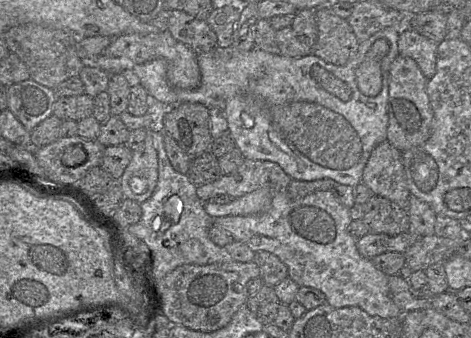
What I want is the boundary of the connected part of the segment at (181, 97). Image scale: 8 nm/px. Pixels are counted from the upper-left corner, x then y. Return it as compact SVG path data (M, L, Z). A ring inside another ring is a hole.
M389 27L376 32L369 39L360 43L355 56L343 66L328 63L313 52L300 58L293 58L282 54L272 54L258 48L240 51L233 48L232 45L226 48L216 46L212 52L197 54L201 83L195 89L182 89L172 86L167 79L168 63L163 57L157 57L142 64L134 64L127 58L101 54L86 62L110 75L128 74L133 82L138 82L145 88L152 102L166 105L189 102L201 103L208 108L224 108L228 121L228 131L234 139L236 147L240 149L246 159L275 162L292 180L332 179L340 184L355 187L362 181L363 170L373 149L387 140L389 72L392 62L400 55L398 39L404 30L398 27ZM379 39L386 39L390 48L381 63L382 90L377 96L369 97L362 94L358 88L356 70L363 62L368 50ZM314 65L325 68L343 80L352 90L351 99L342 101L323 89L312 76Z

